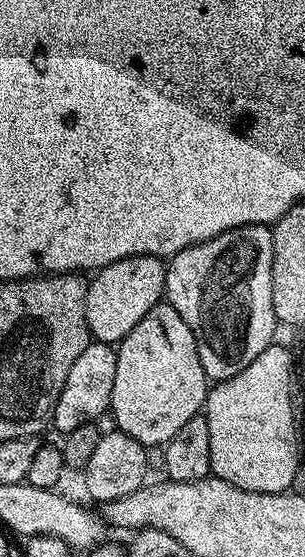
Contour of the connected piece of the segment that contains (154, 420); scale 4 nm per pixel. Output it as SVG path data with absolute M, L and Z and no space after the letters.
M160 303L128 331L128 335L117 346L116 383L112 387L112 399L108 410L109 416L114 416L117 432L127 433L142 445L166 446L188 423L188 419L199 416L203 412L208 392L208 378L200 363L200 351L188 323L180 319L180 311L176 311L168 303Z

